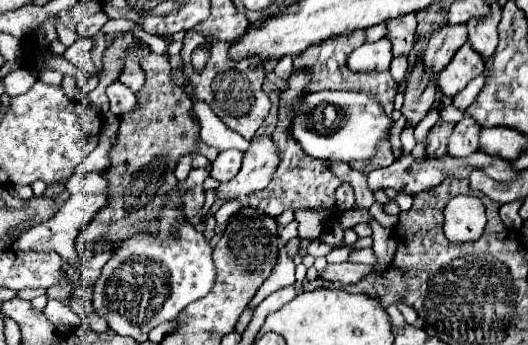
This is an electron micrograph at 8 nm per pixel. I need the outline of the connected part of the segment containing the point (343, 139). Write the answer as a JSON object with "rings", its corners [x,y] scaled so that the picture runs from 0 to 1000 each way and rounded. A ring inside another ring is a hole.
{"rings":[[[612,261],[612,267],[593,267],[585,284],[578,284],[578,307],[563,325],[563,342],[555,354],[555,394],[563,412],[570,412],[578,446],[604,458],[604,464],[646,464],[646,470],[669,470],[669,464],[703,464],[714,446],[718,417],[733,412],[741,417],[741,371],[744,371],[744,342],[729,330],[725,307],[699,272],[684,267],[631,267],[631,261]],[[604,301],[631,301],[646,325],[646,354],[634,383],[623,394],[597,388],[589,377],[589,319],[597,319]]]}

